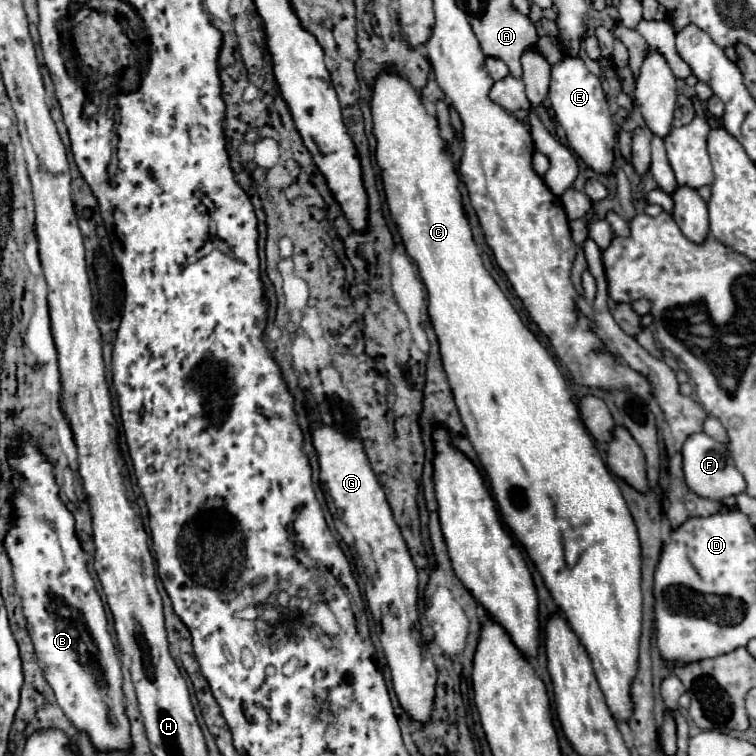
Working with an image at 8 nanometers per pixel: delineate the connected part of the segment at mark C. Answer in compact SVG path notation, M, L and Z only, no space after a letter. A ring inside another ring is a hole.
M394 65L378 73L370 107L374 121L372 133L376 137L376 163L382 173L388 211L428 289L428 313L468 439L488 475L506 525L524 545L568 625L586 647L612 717L626 723L626 719L630 719L630 679L634 679L634 671L638 671L642 625L642 551L634 519L620 487L598 455L554 359L520 321L516 309L482 263L470 223L464 215L462 193L458 189L460 177L452 163L448 143L440 137L438 119L426 111L422 95L398 75Z

